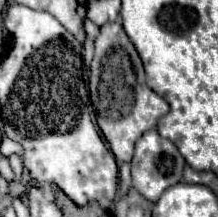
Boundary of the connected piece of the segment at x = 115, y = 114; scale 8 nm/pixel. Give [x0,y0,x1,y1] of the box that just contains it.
[89,23,169,163]

